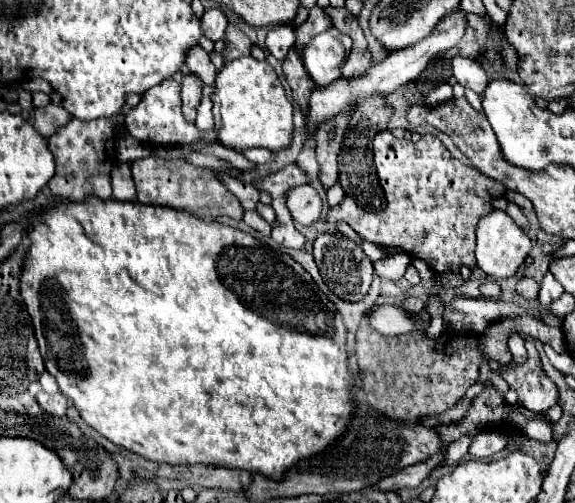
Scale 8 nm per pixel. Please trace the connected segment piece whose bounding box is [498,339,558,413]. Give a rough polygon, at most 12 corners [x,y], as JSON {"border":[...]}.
{"border":[[534,339],[528,359],[498,373],[530,413],[558,403],[556,385],[540,365]]}

